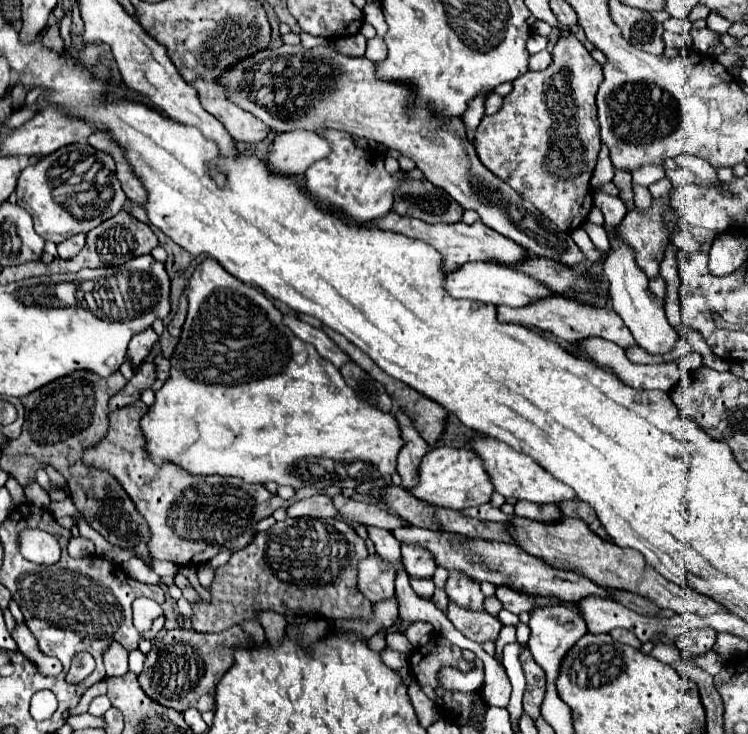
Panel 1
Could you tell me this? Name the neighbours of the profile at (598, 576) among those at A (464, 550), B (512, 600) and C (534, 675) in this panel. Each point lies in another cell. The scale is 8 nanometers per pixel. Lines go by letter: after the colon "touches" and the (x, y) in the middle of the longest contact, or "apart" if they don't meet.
A: touches (561, 568)
B: apart
C: apart

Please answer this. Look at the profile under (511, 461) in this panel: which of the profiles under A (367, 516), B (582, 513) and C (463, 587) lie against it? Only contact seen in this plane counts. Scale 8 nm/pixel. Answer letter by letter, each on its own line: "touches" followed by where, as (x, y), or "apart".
A: apart
B: touches (568, 500)
C: apart

